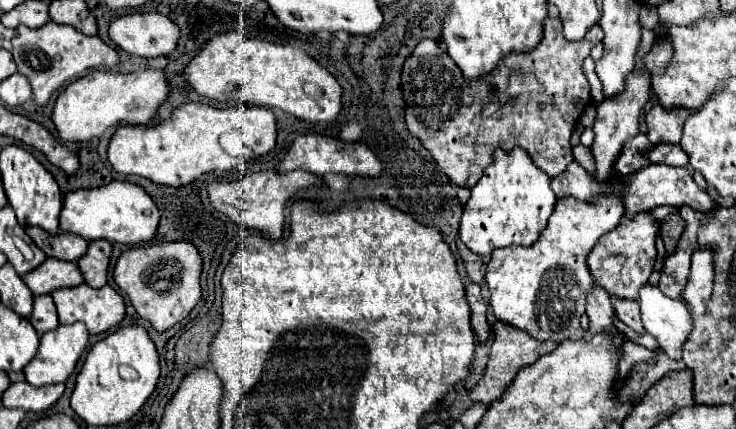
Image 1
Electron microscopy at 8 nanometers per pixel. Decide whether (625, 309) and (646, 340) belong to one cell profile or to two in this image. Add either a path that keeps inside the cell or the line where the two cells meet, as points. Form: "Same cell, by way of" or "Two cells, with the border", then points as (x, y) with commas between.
Two cells, with the border (616, 316), (629, 328), (635, 330), (637, 334), (645, 334), (646, 331)

